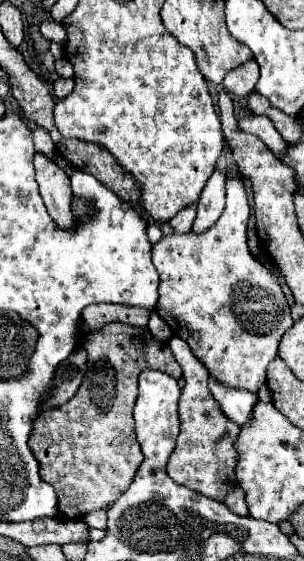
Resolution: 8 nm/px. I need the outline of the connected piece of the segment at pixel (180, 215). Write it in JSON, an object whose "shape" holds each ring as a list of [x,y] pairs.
{"shape":[[[195,206],[177,212],[177,214],[169,220],[169,226],[173,228],[173,234],[185,234],[185,232],[191,230],[193,220],[195,220]]]}

